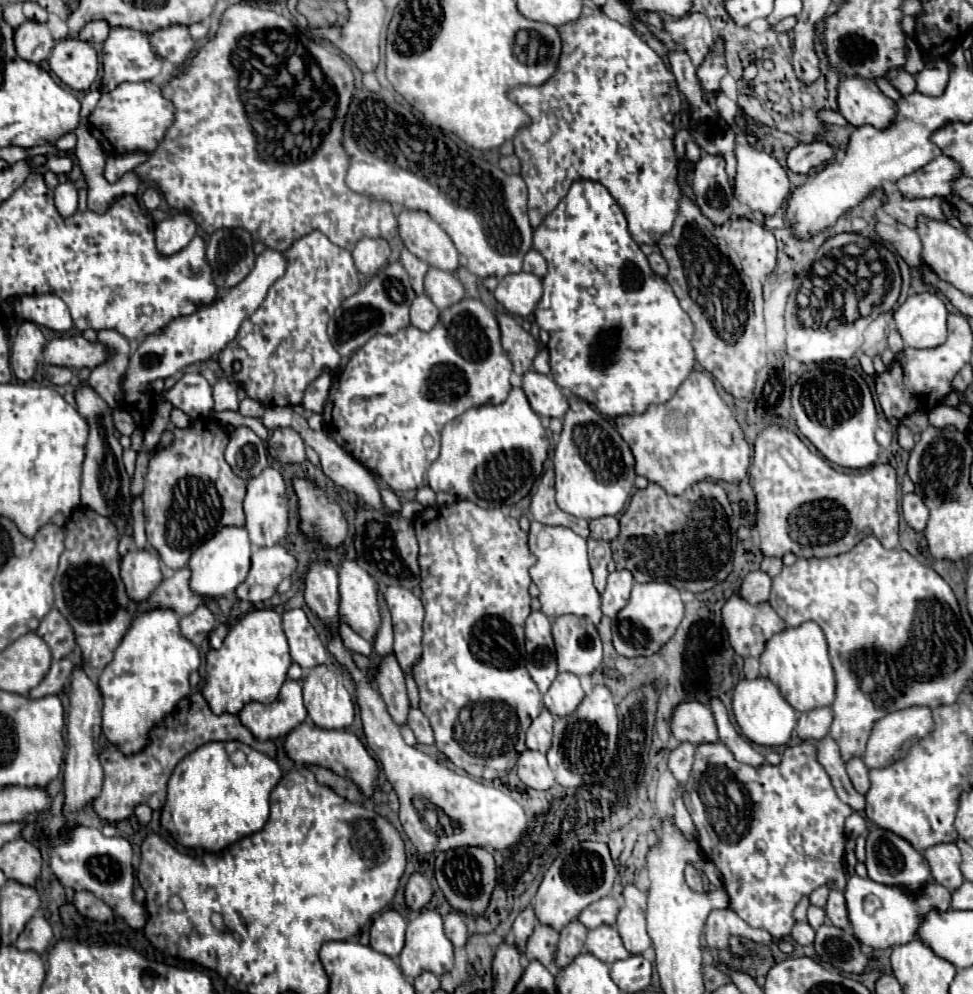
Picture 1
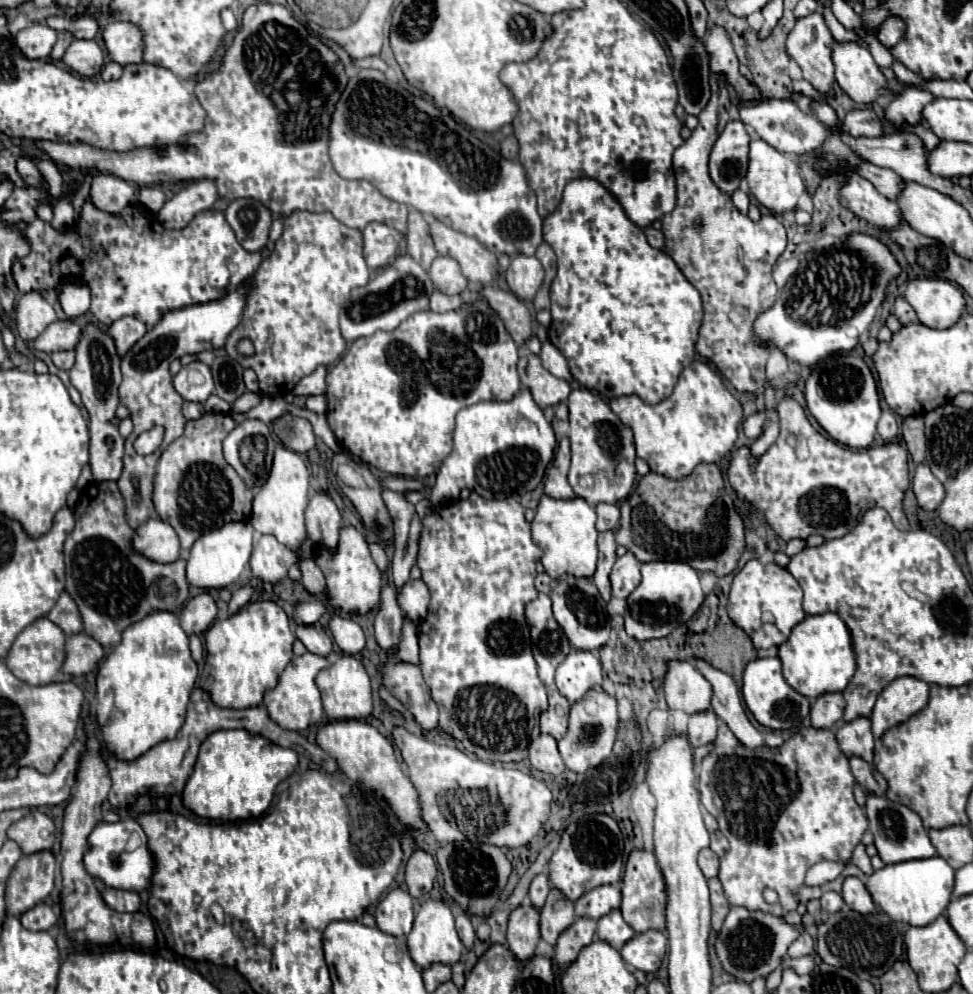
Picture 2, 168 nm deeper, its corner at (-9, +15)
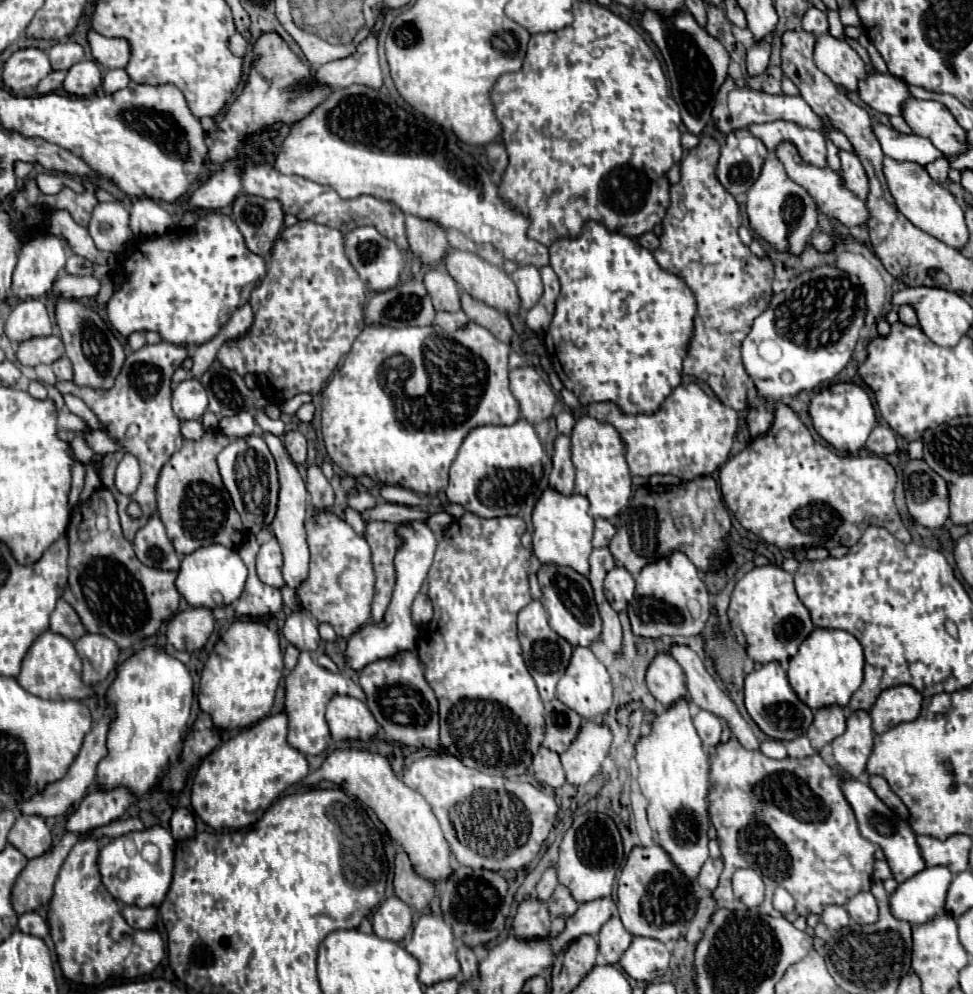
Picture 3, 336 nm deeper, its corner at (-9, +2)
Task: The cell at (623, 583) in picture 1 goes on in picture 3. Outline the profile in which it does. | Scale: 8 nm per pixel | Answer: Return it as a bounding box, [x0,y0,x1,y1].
[604,567,634,611]

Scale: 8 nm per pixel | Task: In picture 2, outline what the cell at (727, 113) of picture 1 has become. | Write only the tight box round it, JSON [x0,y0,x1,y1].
[740,100,826,154]

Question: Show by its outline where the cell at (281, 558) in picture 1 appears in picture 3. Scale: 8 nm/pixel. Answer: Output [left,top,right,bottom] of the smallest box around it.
[256,537,284,587]

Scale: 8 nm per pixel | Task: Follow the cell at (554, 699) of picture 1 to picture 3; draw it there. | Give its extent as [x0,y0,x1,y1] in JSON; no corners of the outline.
[556,647,614,719]

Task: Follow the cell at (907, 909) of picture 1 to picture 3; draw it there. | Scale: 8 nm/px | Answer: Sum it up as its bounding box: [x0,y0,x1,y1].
[890,867,952,923]

